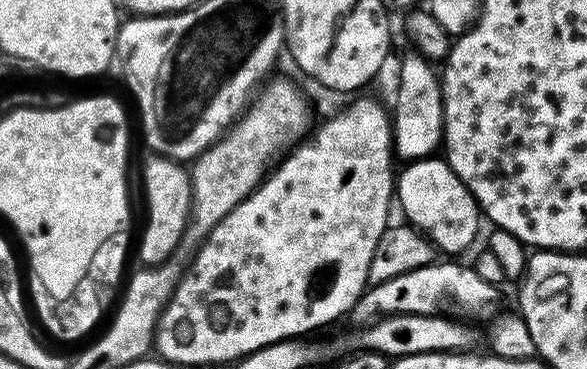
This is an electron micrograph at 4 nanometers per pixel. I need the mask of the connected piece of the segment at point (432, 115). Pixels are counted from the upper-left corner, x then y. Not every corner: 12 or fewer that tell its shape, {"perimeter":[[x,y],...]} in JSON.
{"perimeter":[[400,62],[391,107],[397,159],[435,155],[444,105],[433,63]]}

